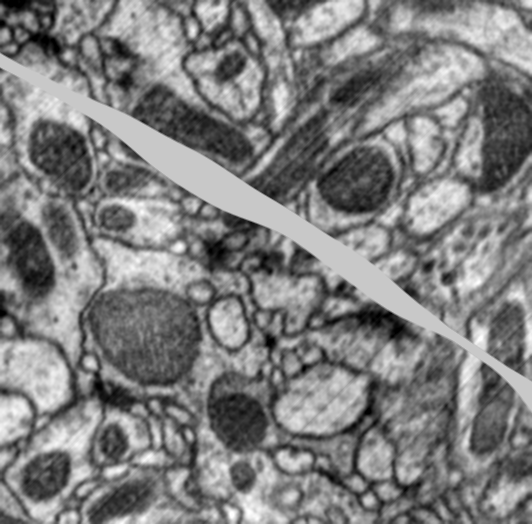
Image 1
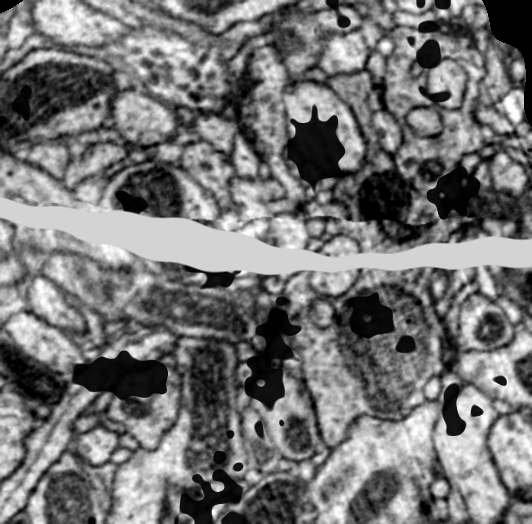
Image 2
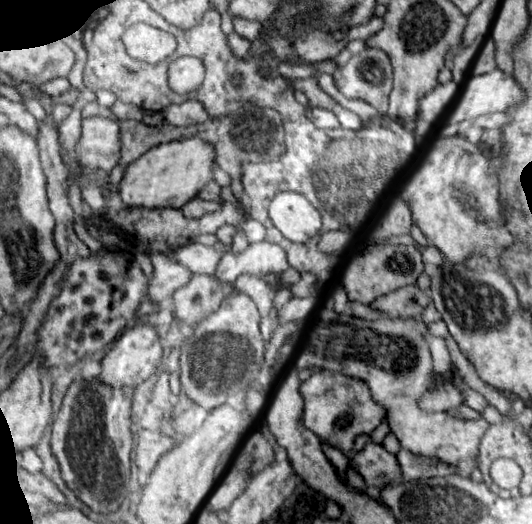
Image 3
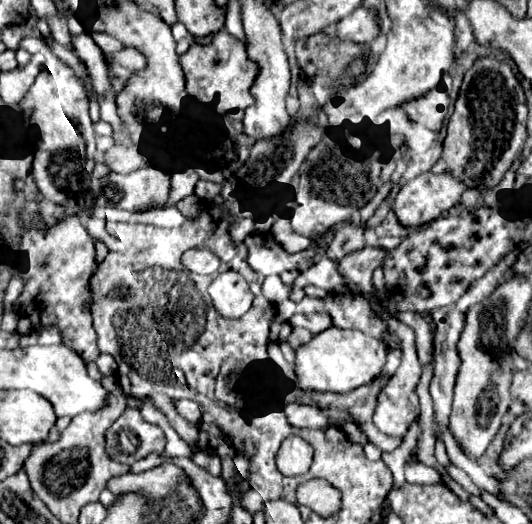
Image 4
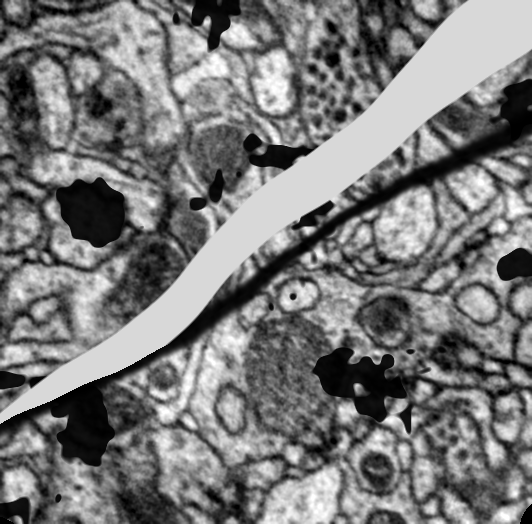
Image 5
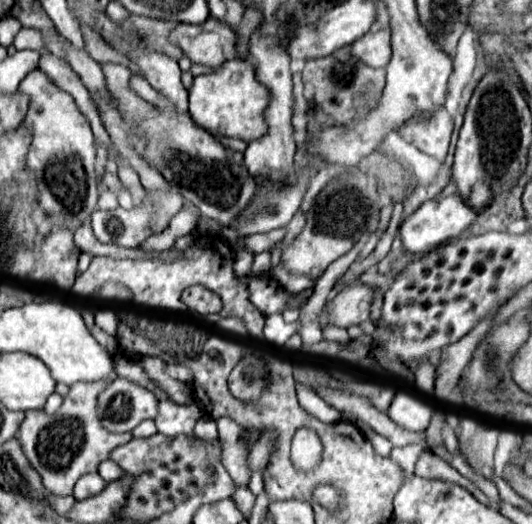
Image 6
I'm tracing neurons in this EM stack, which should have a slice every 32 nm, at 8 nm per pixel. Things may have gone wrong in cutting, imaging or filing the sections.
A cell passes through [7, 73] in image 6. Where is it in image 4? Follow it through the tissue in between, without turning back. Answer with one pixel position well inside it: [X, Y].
[12, 88]

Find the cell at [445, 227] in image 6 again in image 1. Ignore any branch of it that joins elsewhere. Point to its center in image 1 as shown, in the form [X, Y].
[439, 202]

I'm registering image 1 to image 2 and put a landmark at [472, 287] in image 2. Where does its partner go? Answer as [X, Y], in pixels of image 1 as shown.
[158, 443]

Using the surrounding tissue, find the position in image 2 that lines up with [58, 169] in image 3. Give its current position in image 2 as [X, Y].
[306, 13]

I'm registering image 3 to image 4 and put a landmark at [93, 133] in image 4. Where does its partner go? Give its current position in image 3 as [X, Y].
[442, 319]

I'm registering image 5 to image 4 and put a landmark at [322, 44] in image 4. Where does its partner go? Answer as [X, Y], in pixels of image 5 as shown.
[87, 118]

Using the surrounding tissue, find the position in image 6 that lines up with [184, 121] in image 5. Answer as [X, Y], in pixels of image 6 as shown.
[361, 160]

